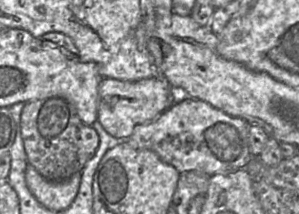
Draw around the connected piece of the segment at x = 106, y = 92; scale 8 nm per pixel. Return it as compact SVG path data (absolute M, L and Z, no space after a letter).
M162 77L138 81L102 78L98 86L98 122L115 140L128 140L139 125L148 124L168 110L180 96Z

